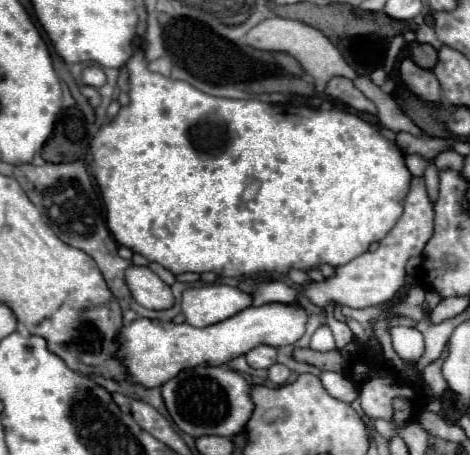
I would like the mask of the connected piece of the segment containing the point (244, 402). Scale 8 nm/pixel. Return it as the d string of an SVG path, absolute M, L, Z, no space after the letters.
M222 366L186 368L162 386L162 396L178 428L194 438L208 434L232 438L244 430L254 412L254 402L250 398L250 384L246 382L246 378Z

